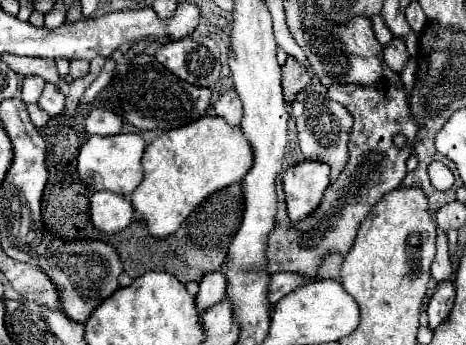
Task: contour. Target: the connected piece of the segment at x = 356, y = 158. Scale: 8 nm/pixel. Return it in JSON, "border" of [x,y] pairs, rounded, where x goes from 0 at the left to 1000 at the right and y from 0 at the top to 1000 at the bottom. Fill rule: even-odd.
{"border":[[[828,223],[815,229],[807,246],[798,252],[777,252],[777,246],[708,246],[704,252],[704,275],[708,287],[734,299],[760,339],[760,362],[755,362],[755,386],[751,386],[751,409],[747,409],[747,438],[751,455],[738,478],[738,490],[730,496],[725,519],[712,525],[687,583],[687,594],[674,606],[674,617],[665,617],[661,629],[622,646],[618,658],[609,652],[588,652],[584,675],[575,681],[575,716],[571,716],[571,786],[579,797],[588,791],[639,791],[644,803],[657,809],[678,809],[678,786],[691,768],[691,745],[704,745],[712,733],[730,733],[742,739],[764,693],[768,658],[777,646],[777,635],[785,635],[785,623],[794,617],[794,606],[803,600],[803,588],[811,588],[811,577],[820,577],[820,565],[828,565],[833,554],[850,548],[863,519],[871,513],[871,461],[884,443],[884,414],[897,391],[897,357],[880,328],[880,304],[876,304],[876,275],[867,264],[867,246],[841,246]],[[850,391],[867,391],[871,397],[871,426],[850,426],[845,420],[845,397]]]}

